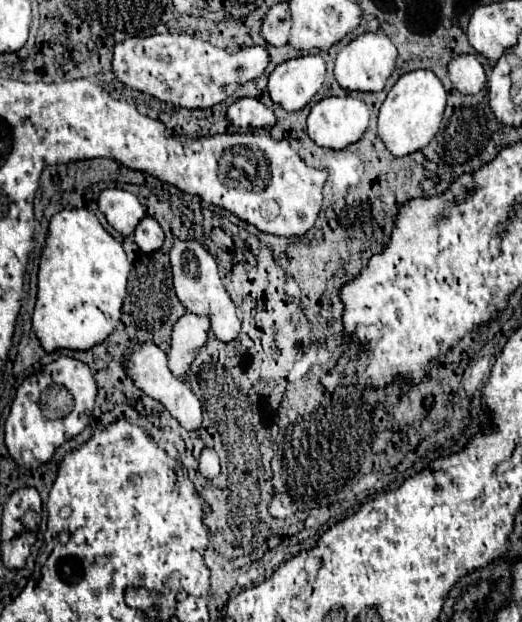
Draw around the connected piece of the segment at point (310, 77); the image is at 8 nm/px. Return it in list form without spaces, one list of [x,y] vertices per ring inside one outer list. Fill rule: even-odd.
[[[318,54],[290,58],[278,64],[268,80],[268,94],[274,104],[288,112],[302,110],[322,88],[326,62]]]

